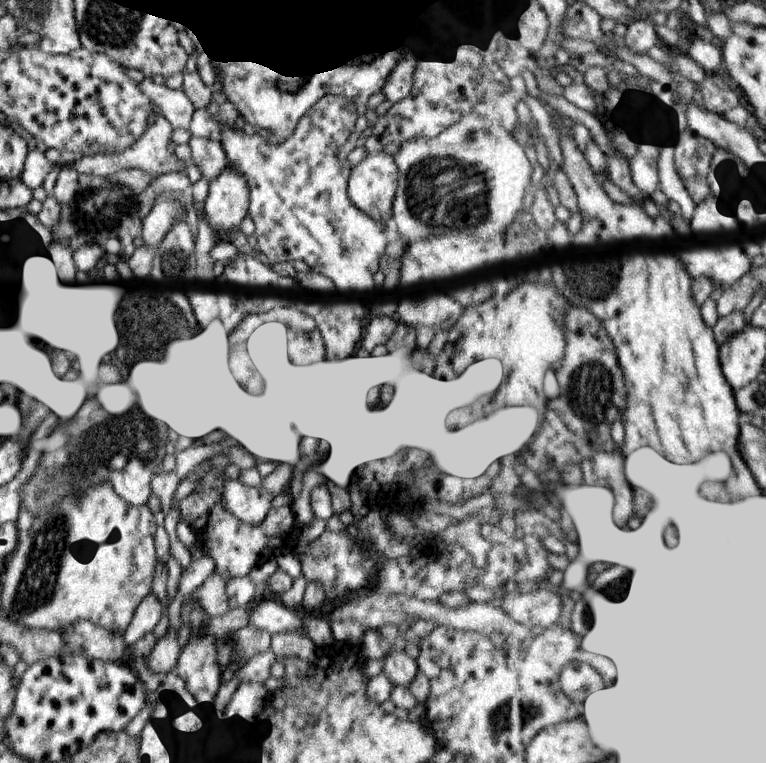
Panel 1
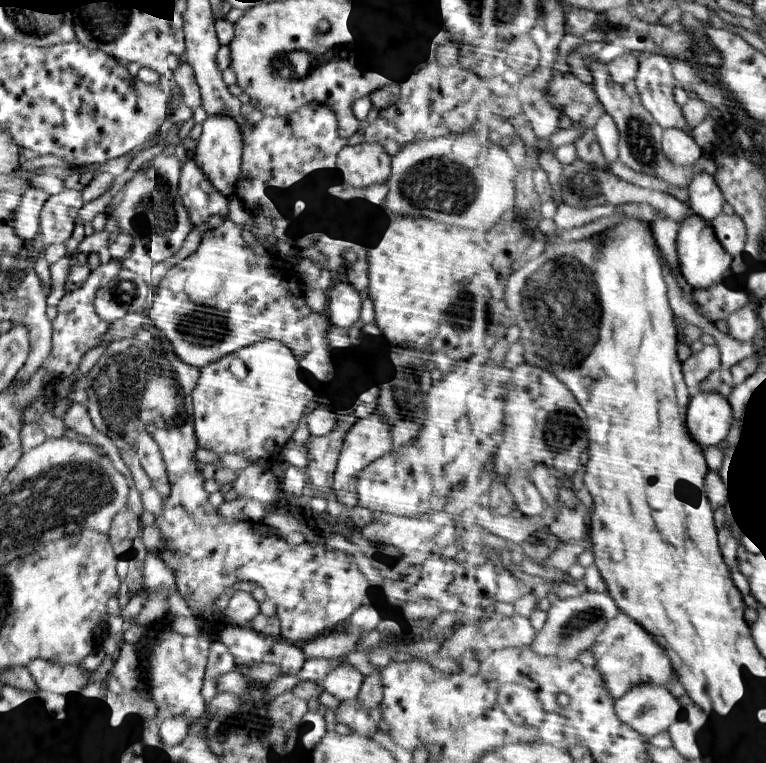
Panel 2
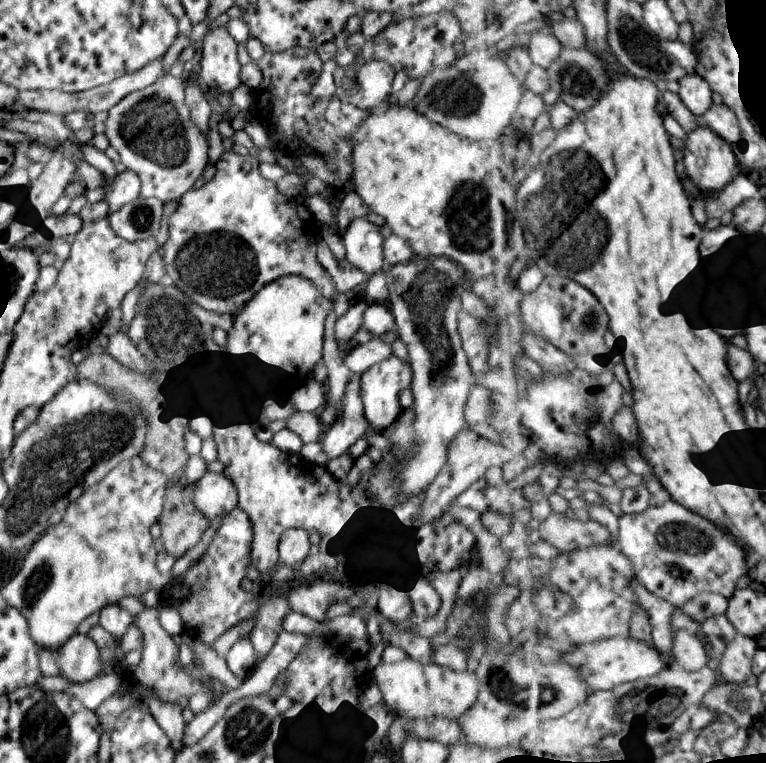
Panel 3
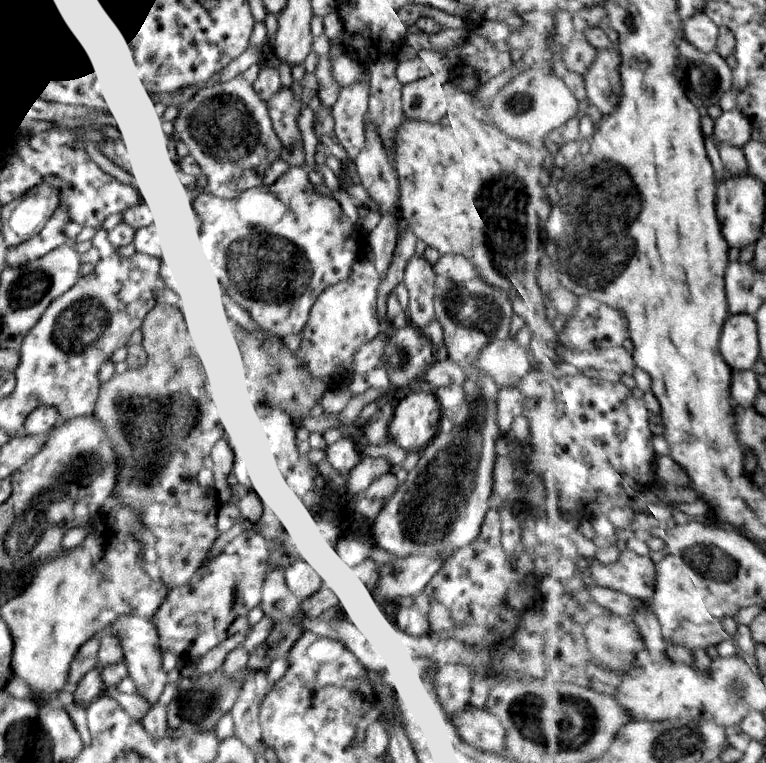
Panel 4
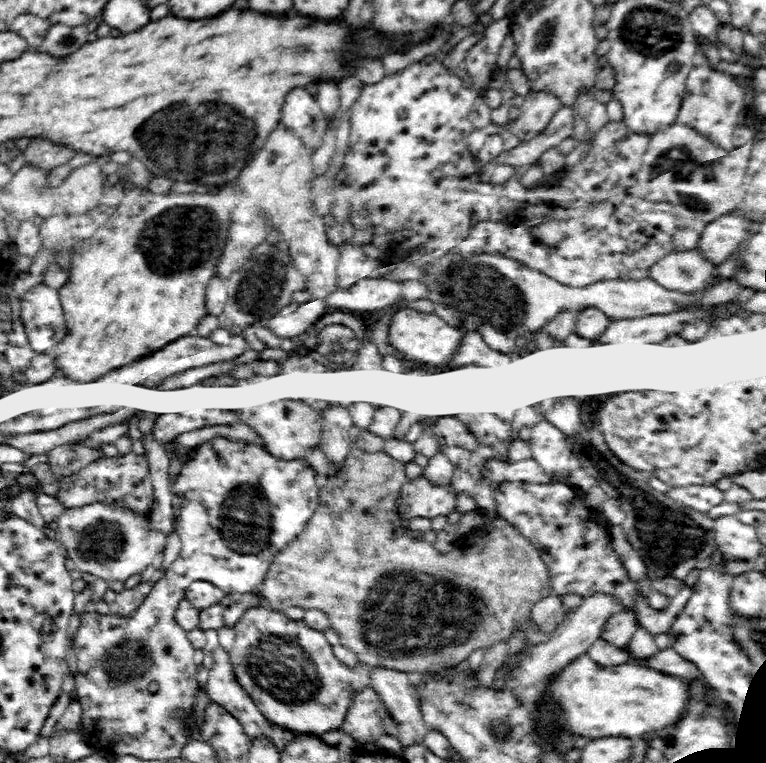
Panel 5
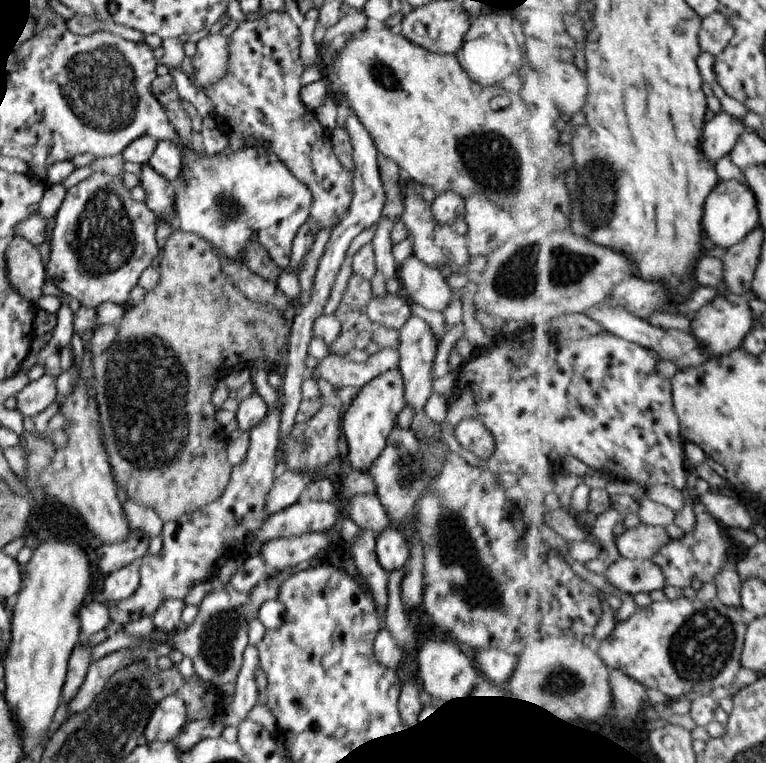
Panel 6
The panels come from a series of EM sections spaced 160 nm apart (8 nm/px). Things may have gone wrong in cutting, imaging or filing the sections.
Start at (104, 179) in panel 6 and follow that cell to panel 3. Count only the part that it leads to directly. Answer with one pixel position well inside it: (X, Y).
(102, 268)

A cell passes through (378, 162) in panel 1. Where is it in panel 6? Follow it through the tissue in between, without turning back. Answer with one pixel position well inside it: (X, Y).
(439, 27)

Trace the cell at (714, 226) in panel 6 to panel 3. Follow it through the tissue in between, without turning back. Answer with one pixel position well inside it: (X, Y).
(711, 162)

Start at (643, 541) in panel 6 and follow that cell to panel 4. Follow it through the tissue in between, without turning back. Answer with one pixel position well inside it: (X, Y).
(634, 574)

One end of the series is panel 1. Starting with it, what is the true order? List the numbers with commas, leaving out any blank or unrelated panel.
1, 2, 3, 4, 5, 6

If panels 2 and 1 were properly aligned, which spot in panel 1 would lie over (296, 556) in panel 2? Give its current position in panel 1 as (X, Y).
(334, 534)

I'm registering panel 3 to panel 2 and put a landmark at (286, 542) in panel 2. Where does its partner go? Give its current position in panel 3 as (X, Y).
(330, 474)

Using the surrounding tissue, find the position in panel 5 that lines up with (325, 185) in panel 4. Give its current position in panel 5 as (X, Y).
(168, 441)

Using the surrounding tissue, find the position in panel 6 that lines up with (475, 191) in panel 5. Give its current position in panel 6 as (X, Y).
(540, 474)

